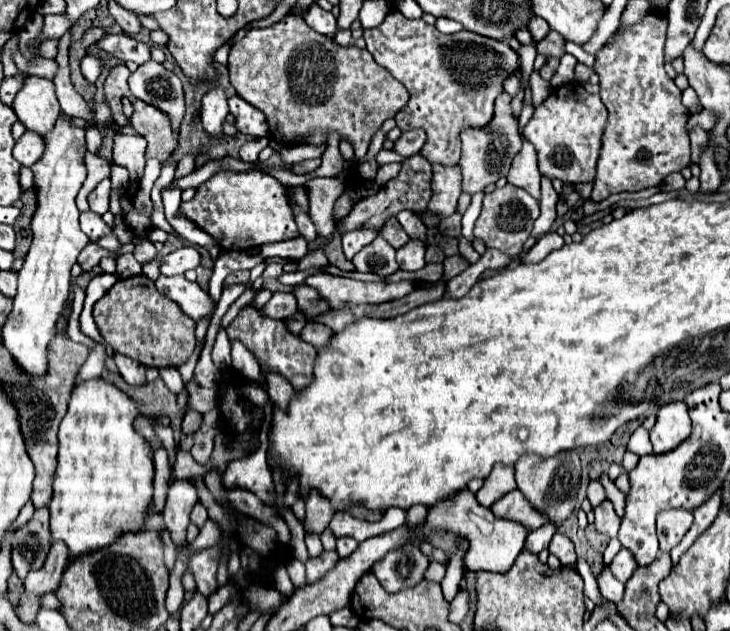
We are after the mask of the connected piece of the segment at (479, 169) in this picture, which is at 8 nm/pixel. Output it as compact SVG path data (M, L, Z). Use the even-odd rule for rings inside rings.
M507 92L501 94L501 98L497 98L497 114L493 116L493 122L485 130L463 130L461 132L461 142L463 142L463 154L461 154L461 162L459 162L461 176L463 176L461 190L467 192L469 196L483 192L487 184L493 184L501 176L507 176L511 160L521 148L517 120L511 114L509 100L511 100L511 96Z

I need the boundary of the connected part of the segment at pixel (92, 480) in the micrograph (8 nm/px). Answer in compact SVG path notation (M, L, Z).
M101 376L77 382L71 392L67 414L59 426L59 466L53 480L53 498L49 502L51 540L63 540L71 558L109 546L117 534L143 528L143 516L153 496L155 466L151 444L135 430L139 416L143 416L141 404Z

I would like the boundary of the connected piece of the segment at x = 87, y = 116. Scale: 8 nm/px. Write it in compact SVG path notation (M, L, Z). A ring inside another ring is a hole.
M59 44L59 54L57 54L57 62L59 62L59 72L55 76L55 88L57 88L57 99L61 104L61 110L69 116L77 116L83 118L85 122L93 124L93 108L81 98L79 92L75 92L71 80L69 80L69 66L67 66L67 54L65 54L65 44Z

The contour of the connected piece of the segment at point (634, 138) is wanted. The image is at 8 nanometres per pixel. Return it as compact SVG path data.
M651 14L645 22L625 30L625 38L617 38L617 44L609 42L609 46L603 46L595 54L595 72L601 78L601 100L605 102L605 106L609 110L609 126L605 128L601 156L599 156L599 162L597 162L597 176L595 176L593 192L591 192L591 200L595 200L595 202L601 202L607 196L617 194L617 192L637 192L637 190L643 190L643 188L649 188L649 186L659 186L671 172L681 172L685 166L689 166L691 148L689 148L689 134L685 132L685 122L689 118L689 110L681 104L681 90L675 86L675 82L667 76L667 72L663 68L665 66L665 54L663 54L663 50L665 50L665 32L667 32L667 22L661 20L659 14Z

